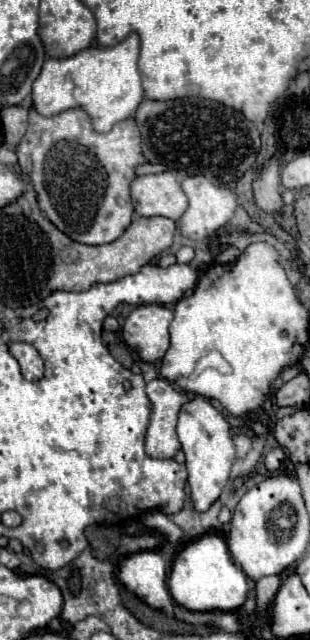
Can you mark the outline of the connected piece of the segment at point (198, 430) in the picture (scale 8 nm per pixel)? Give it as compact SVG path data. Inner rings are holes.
M193 396L189 402L181 406L179 420L177 420L177 434L187 458L185 464L189 470L191 498L197 510L207 510L219 498L223 486L227 484L229 470L235 460L235 444L231 438L231 426L207 398Z

